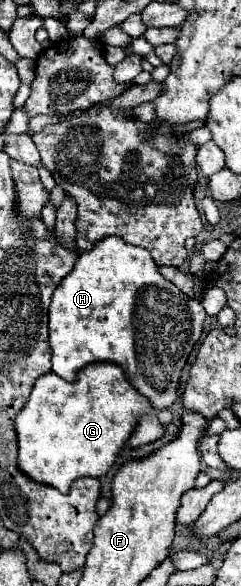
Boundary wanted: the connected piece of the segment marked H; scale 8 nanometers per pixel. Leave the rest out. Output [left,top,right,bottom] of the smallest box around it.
[50,237,206,447]

